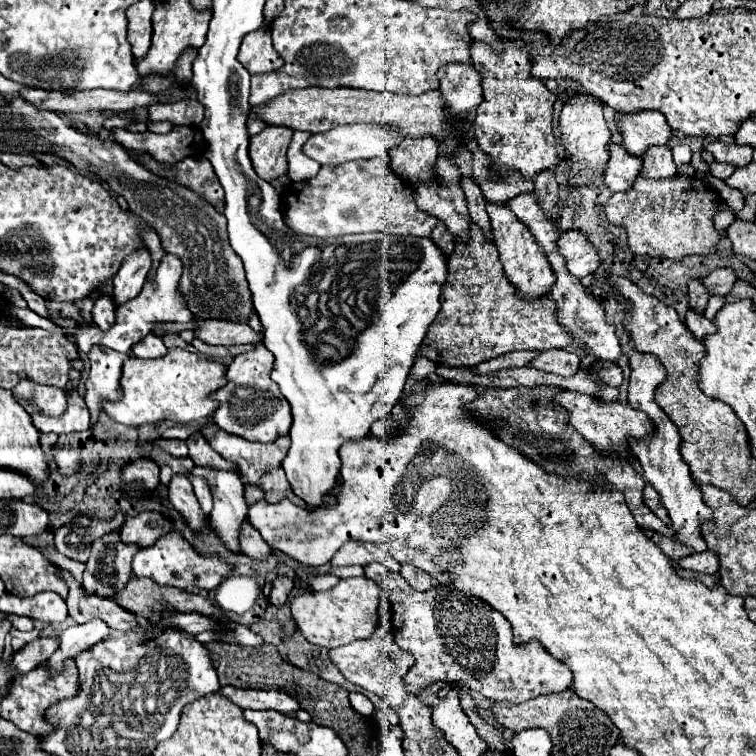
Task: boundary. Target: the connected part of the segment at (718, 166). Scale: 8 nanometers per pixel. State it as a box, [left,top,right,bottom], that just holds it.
[710,163,734,179]

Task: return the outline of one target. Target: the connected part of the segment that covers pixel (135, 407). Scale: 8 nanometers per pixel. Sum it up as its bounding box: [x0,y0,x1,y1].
[102,349,226,427]

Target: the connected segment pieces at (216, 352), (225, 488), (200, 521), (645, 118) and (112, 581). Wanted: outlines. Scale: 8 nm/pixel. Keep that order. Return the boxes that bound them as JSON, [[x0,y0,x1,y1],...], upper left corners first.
[[192,339,252,359],[192,467,248,551],[168,475,206,531],[616,111,670,155],[82,531,138,597]]

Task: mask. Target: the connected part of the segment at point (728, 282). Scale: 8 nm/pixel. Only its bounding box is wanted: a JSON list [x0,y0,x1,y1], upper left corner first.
[704,269,738,295]

